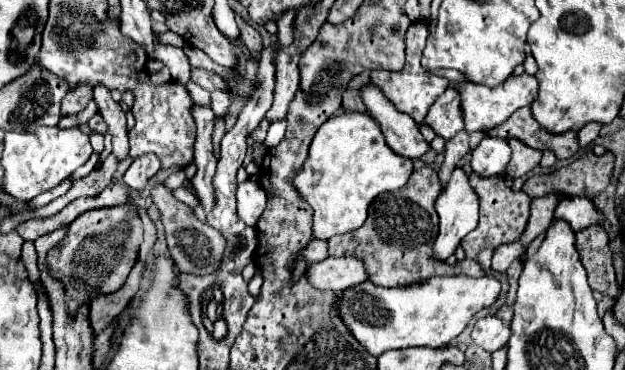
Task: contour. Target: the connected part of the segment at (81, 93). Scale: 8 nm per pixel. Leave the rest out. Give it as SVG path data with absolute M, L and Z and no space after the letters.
M80 84L80 86L74 88L72 92L68 92L68 96L64 96L60 112L62 112L62 116L76 114L76 112L84 110L90 100L92 100L92 88L90 88L88 84Z

